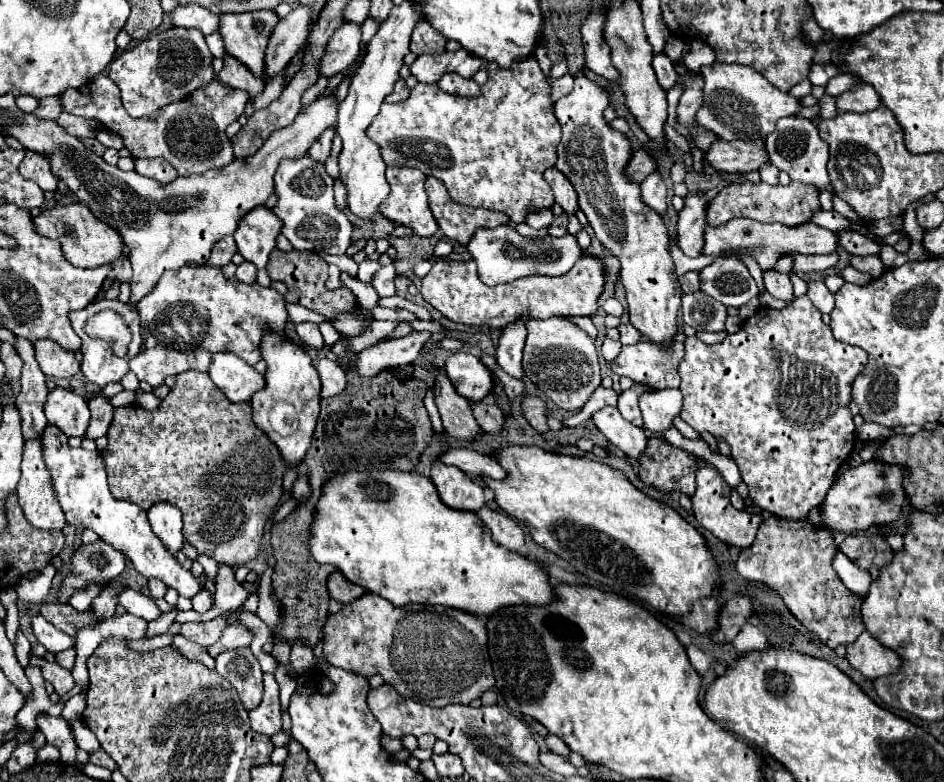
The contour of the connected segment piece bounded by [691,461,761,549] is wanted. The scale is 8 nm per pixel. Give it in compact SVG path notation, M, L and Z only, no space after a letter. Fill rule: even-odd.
M701 461L699 469L697 469L697 491L691 499L693 501L693 515L695 515L695 521L703 529L711 531L725 545L745 549L753 543L757 529L759 529L759 523L761 523L761 517L735 509L729 501L729 491L731 491L731 487L723 481L723 477L709 463Z

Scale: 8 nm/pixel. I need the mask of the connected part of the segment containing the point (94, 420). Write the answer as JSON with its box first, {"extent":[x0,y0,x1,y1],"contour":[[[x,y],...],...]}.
{"extent":[85,397,113,439],"contour":[[[93,397],[89,401],[89,411],[91,411],[91,423],[85,431],[85,437],[89,439],[99,439],[107,435],[111,419],[113,419],[113,407],[109,405],[107,397]]]}

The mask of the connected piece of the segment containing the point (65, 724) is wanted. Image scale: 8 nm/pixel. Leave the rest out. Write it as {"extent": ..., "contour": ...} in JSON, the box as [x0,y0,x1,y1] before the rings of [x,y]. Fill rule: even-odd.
{"extent":[37,713,77,763],"contour":[[[39,713],[37,715],[37,729],[45,735],[47,743],[57,747],[61,753],[63,763],[75,763],[75,755],[77,755],[77,743],[71,731],[69,721],[65,721],[63,717],[51,717],[47,713]]]}

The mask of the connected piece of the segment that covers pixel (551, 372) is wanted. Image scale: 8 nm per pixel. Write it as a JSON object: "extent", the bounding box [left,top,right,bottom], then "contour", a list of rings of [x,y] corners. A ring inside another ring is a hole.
{"extent":[523,319,601,411],"contour":[[[531,319],[527,323],[527,343],[523,349],[523,371],[541,393],[565,411],[579,411],[601,385],[599,357],[593,339],[569,319]]]}

